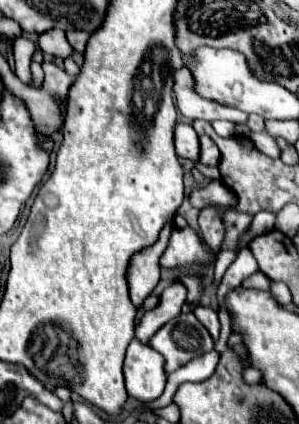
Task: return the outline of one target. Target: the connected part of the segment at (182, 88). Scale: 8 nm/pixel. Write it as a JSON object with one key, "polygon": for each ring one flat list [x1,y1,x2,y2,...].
{"polygon":[[179,68,175,72,175,98,177,98,177,108,181,114,189,120,235,120,237,124,247,122,247,114,243,110,233,110,231,106,219,106,219,102,209,102,207,98,201,98,193,90,193,76,189,74,187,68]]}

